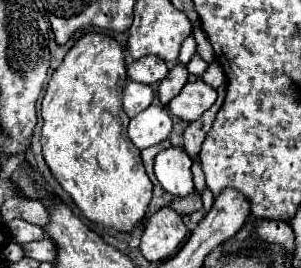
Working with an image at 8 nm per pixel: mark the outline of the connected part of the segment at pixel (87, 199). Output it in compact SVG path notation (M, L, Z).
M108 34L80 36L52 74L42 100L42 152L54 178L92 222L116 232L132 232L152 198L140 150L128 140L130 118L122 110L126 50Z

